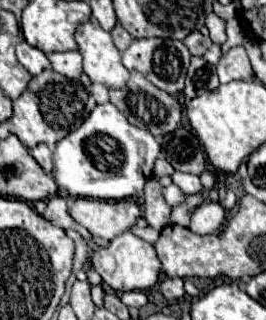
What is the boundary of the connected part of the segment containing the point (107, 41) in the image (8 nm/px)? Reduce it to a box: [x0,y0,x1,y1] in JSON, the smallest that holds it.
[75,22,129,90]

